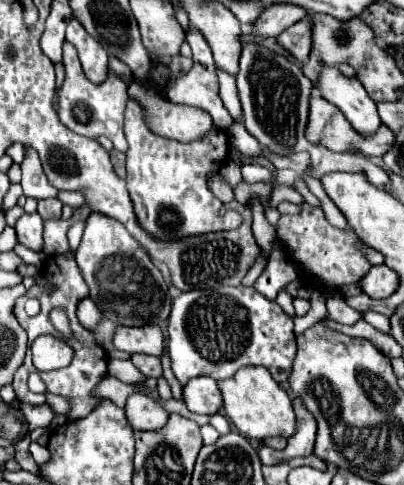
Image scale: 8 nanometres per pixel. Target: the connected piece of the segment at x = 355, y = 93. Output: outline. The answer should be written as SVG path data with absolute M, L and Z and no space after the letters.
M330 66L320 72L320 78L314 86L328 102L336 104L344 112L344 116L360 134L374 134L382 124L376 104L372 98L368 98L358 78L346 78L336 66Z

